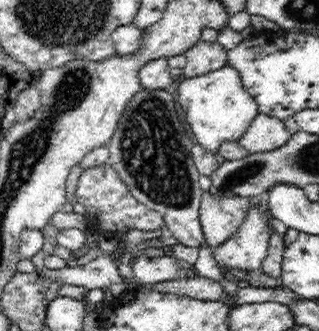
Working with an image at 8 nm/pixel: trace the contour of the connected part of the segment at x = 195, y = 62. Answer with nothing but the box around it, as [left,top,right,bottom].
[182,41,227,78]

